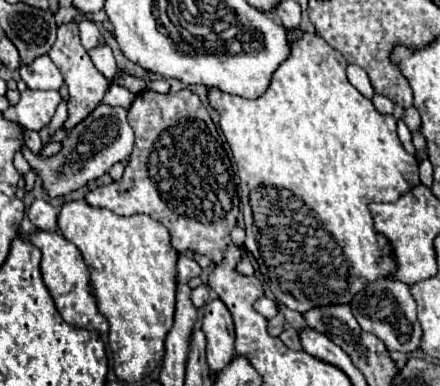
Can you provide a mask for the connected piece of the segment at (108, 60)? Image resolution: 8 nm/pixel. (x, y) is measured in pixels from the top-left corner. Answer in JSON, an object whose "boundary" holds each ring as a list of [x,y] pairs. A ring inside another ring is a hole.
{"boundary":[[[97,45],[89,51],[89,57],[93,61],[93,65],[109,79],[113,81],[115,73],[117,73],[117,65],[115,65],[115,57],[113,57],[113,51],[109,45]]]}

